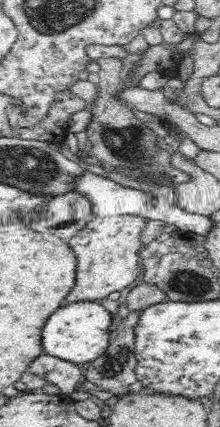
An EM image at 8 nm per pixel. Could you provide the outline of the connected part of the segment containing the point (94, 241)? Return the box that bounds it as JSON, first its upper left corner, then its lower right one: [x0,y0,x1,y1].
[64,212,152,302]

